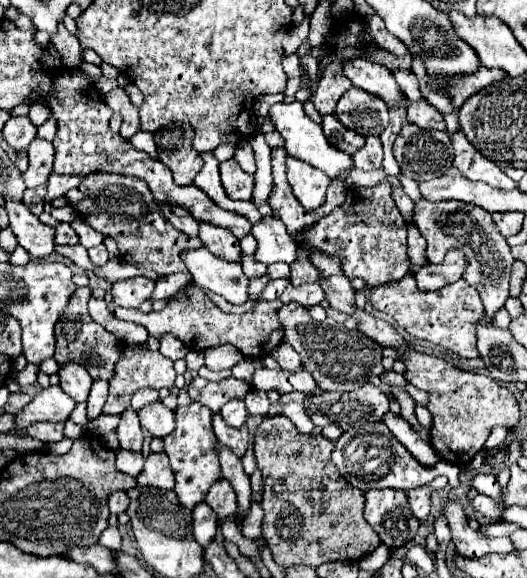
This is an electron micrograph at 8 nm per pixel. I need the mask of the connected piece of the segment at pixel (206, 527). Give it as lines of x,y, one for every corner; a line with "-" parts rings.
201,503
197,509
193,509
193,535
199,545
209,545
215,539
217,533
217,515
209,505

